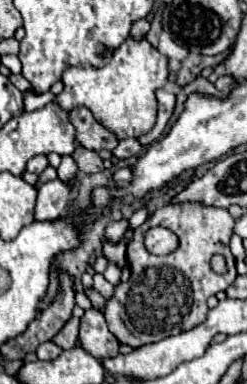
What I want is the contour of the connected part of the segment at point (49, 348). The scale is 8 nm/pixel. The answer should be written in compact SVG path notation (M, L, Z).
M45 341L37 347L37 357L39 357L39 361L51 361L51 359L57 359L61 355L61 351L63 349L59 349L55 343Z

